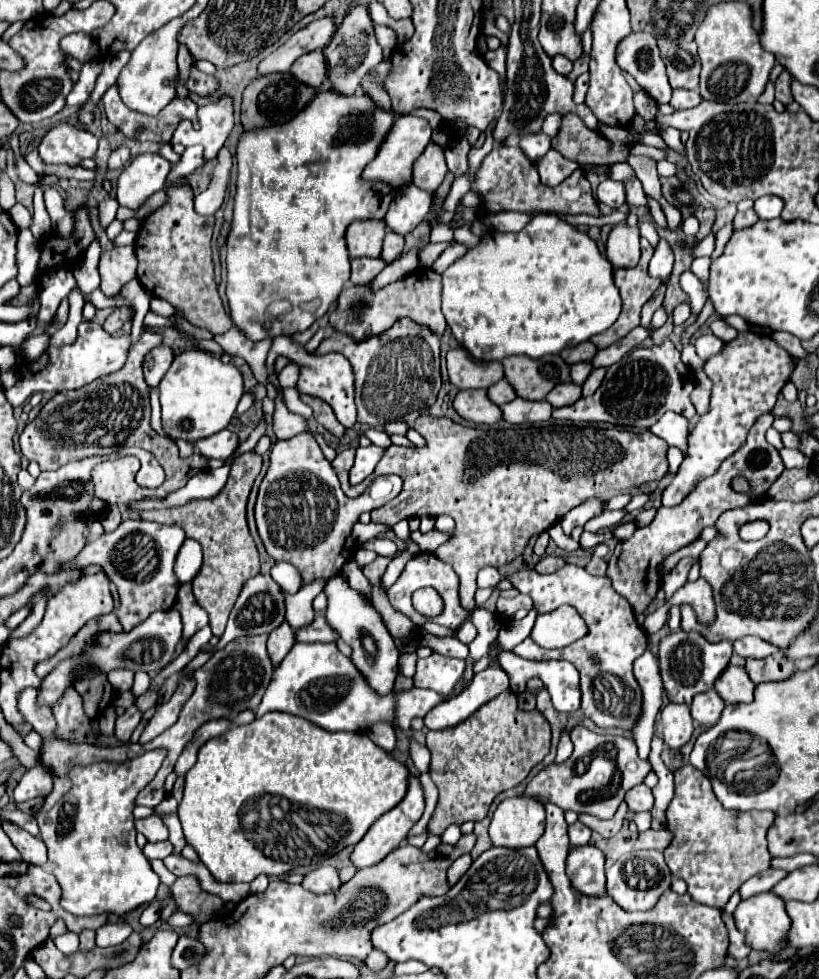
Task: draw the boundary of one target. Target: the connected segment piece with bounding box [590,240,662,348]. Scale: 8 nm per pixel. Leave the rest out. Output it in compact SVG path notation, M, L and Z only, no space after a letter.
M642 240L642 258L634 268L614 270L614 282L622 296L622 314L620 318L602 334L590 338L596 348L606 348L616 340L624 338L632 328L640 324L640 310L652 298L652 294L662 284L660 278L652 278L648 274L648 262L652 258L652 246Z

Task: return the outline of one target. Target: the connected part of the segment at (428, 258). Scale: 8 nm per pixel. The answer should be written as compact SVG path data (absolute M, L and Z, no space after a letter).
M452 240L450 242L445 243L429 243L420 253L419 262L422 266L431 268L434 261L439 257L439 255L448 247L452 246L455 241Z

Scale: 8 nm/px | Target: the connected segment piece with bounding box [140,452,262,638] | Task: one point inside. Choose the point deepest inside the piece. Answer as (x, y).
(230, 556)

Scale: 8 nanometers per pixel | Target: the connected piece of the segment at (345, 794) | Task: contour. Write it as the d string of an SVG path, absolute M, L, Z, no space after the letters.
M268 712L262 718L256 718L254 722L250 722L248 726L234 726L232 736L228 732L222 738L206 742L198 752L196 764L186 772L184 782L186 782L184 798L178 806L178 816L180 816L182 828L184 828L186 842L196 850L200 862L210 870L210 874L218 882L252 882L258 874L280 878L296 868L320 864L328 856L338 854L342 848L358 844L364 838L364 834L368 832L368 828L406 796L408 768L406 768L406 764L394 760L386 750L382 750L380 746L370 742L370 738L364 732L326 732L324 728L320 728L304 718L290 716L284 712Z

